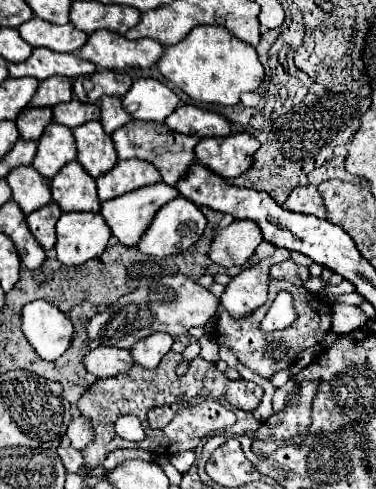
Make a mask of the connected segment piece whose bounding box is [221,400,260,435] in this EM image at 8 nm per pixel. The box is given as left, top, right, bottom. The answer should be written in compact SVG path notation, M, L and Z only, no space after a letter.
M222 400L221 402L224 407L232 410L236 414L236 417L238 417L238 421L234 423L234 426L230 427L230 432L242 435L246 433L246 431L250 431L250 429L252 429L252 431L256 431L256 429L258 429L258 425L260 425L260 423L258 423L258 421L252 417L252 413L248 413L248 411L240 411L240 409L235 409L227 401Z

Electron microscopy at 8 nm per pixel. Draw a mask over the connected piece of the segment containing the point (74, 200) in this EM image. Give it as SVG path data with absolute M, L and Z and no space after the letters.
M70 161L54 175L52 199L62 211L100 211L96 181L80 167L78 161Z

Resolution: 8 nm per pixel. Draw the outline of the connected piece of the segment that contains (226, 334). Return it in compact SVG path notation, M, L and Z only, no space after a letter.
M272 281L270 291L268 291L268 301L274 299L276 293L282 291L282 289L292 293L294 307L296 307L296 313L298 313L298 319L290 327L286 327L282 331L264 333L258 327L260 321L264 319L266 309L268 309L266 303L264 303L252 315L248 315L244 319L238 319L238 321L230 319L226 315L226 311L220 311L220 323L218 323L216 333L214 333L218 343L228 345L242 365L246 365L250 371L254 371L256 375L260 375L264 379L270 379L276 371L282 371L282 369L288 369L290 365L294 365L302 351L306 351L310 347L316 347L326 337L326 333L332 329L332 309L330 309L330 305L320 301L316 295L308 293L304 287L296 287L296 285L288 283L288 281Z

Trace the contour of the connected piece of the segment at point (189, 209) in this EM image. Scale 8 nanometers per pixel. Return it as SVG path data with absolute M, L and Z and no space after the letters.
M178 195L176 199L168 201L154 217L156 221L152 221L152 225L148 227L148 231L144 233L144 237L140 239L138 243L138 249L142 253L148 253L148 255L156 255L156 257L168 257L168 255L174 255L174 253L180 253L184 249L188 249L190 245L194 245L202 233L204 233L204 227L206 227L206 217L204 213L192 203L188 201L186 197Z

